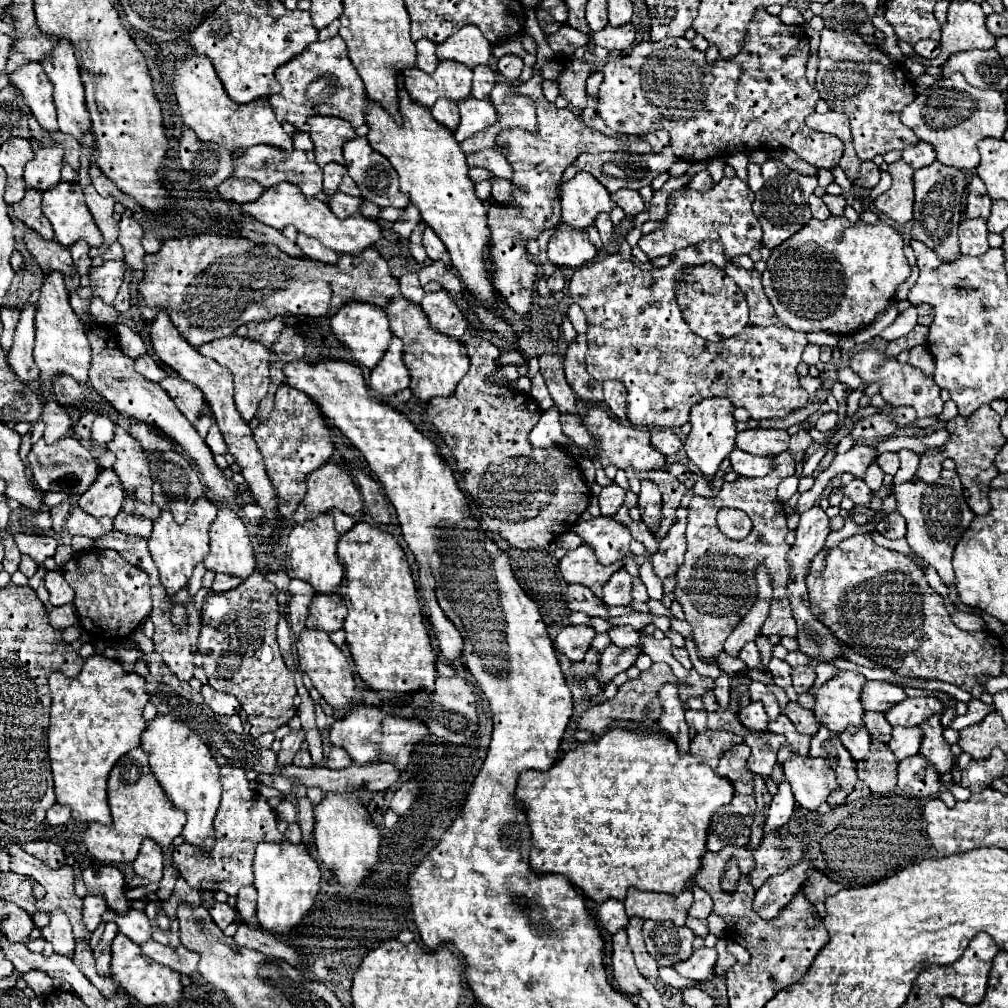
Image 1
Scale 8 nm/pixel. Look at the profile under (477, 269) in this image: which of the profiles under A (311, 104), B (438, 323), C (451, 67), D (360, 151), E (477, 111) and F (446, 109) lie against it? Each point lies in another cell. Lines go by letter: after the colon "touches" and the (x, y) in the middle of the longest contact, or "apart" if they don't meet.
A: touches (365, 112)
B: apart
C: touches (413, 99)
D: touches (391, 165)
E: touches (454, 137)
F: touches (439, 122)

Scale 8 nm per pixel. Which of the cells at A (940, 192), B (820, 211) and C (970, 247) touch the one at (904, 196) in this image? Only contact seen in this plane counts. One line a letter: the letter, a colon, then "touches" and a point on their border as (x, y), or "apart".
A: touches (914, 196)
B: apart
C: apart

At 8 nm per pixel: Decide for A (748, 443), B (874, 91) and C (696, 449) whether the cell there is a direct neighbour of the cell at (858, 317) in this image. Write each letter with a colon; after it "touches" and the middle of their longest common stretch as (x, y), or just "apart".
A: apart
B: apart
C: apart

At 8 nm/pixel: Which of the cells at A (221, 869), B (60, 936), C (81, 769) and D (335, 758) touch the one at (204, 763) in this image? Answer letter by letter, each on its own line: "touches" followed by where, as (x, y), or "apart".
A: touches (213, 820)
B: apart
C: touches (141, 735)
D: apart

